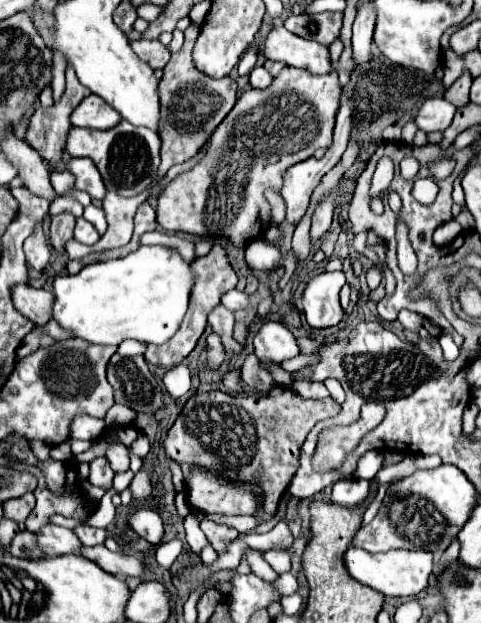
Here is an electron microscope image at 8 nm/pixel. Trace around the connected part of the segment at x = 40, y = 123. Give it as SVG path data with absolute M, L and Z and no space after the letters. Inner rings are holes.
M72 67L66 69L66 89L60 97L58 103L50 105L50 107L38 107L32 117L30 117L30 123L28 123L28 131L26 131L26 143L36 149L44 161L50 163L50 169L54 169L58 165L58 161L62 159L62 153L64 153L64 139L68 137L68 131L72 129L72 123L70 123L70 115L72 111L80 105L80 101L84 97L90 95L90 89L82 87L80 81L76 79L76 73L72 71Z

